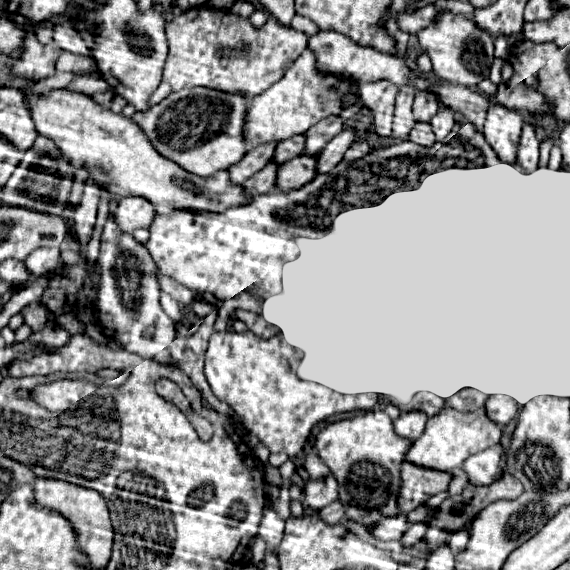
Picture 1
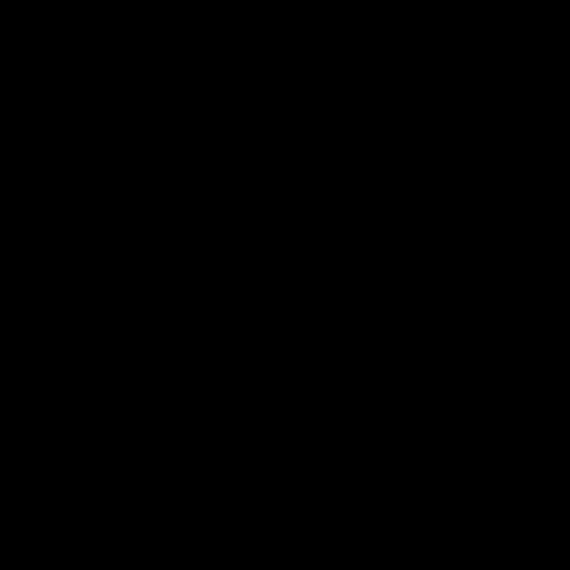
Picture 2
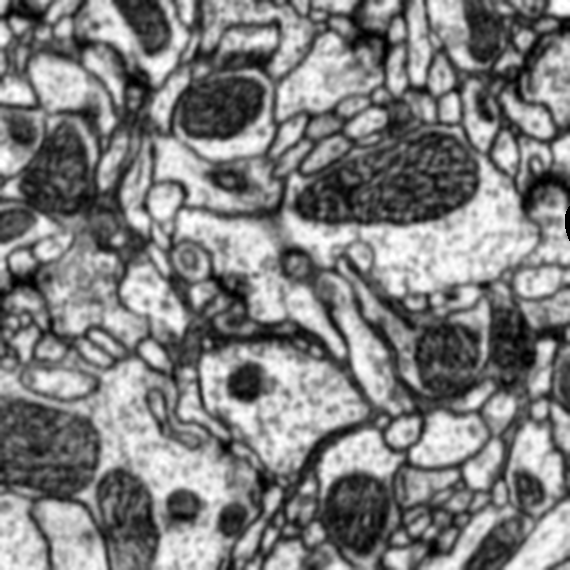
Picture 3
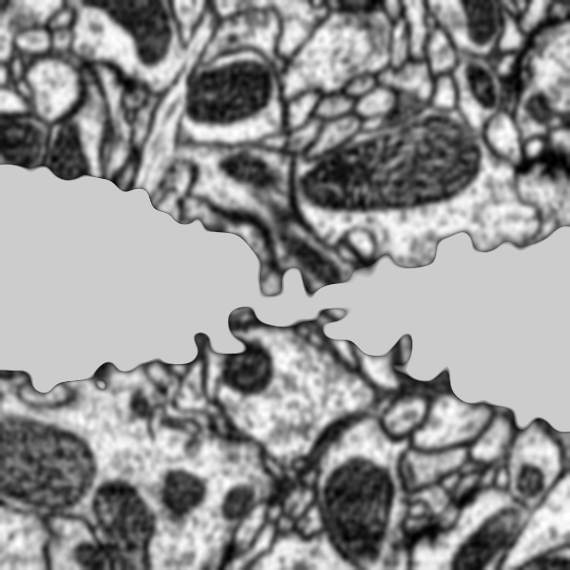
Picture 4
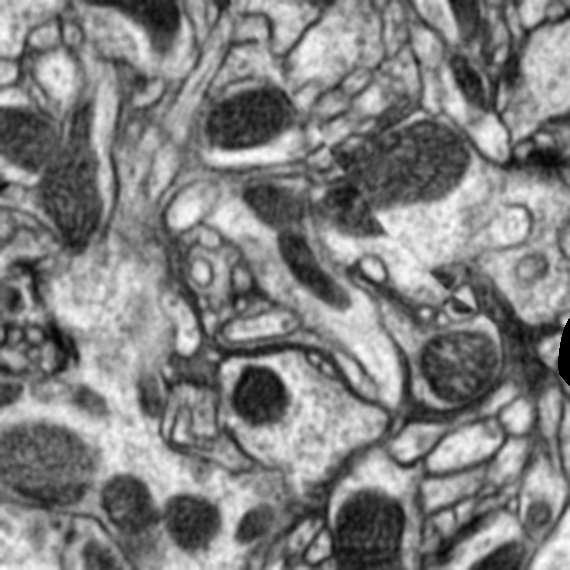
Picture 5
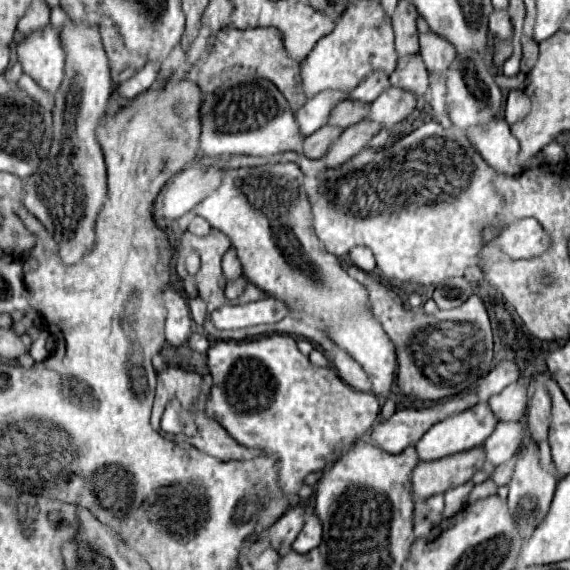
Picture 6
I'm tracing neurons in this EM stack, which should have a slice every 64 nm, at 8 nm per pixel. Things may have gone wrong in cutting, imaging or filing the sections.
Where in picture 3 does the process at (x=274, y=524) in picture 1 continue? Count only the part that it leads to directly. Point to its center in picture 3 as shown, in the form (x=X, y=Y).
(x=253, y=569)

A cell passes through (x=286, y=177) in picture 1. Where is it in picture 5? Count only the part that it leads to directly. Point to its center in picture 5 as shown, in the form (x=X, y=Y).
(x=334, y=132)

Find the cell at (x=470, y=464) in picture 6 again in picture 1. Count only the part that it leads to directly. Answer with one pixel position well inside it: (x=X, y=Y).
(x=418, y=484)

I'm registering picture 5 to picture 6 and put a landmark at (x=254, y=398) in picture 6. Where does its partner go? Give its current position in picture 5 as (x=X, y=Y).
(x=265, y=410)

